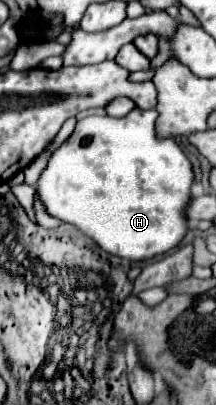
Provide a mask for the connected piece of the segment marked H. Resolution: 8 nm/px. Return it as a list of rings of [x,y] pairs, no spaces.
[[[134,107],[128,115],[118,119],[102,115],[78,121],[72,135],[50,157],[36,185],[50,215],[74,225],[110,255],[128,261],[146,261],[162,255],[178,247],[188,233],[184,211],[192,199],[190,187],[194,185],[194,169],[172,137],[158,137],[156,119],[156,109]]]

